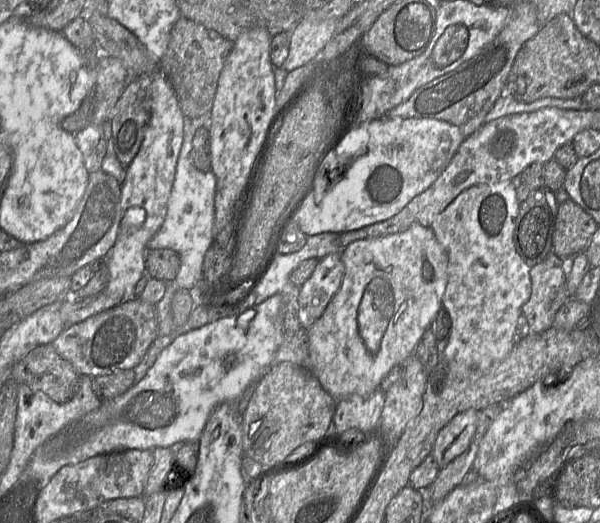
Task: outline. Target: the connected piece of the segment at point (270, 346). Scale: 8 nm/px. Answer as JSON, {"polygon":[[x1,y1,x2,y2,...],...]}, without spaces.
{"polygon":[[275,294,259,305,178,336,162,351,139,383,123,395,102,402,98,409,70,422,38,446,20,479,31,476,44,486,62,467,97,455,133,449,171,448,177,442,199,441,213,410,221,403,236,403,247,387,257,383,274,363,274,355,284,340,284,307,284,297]]}

